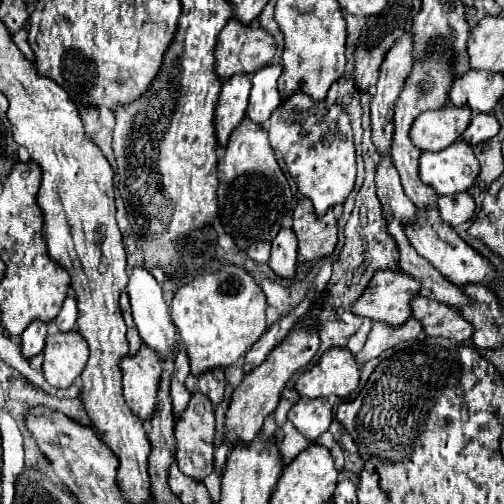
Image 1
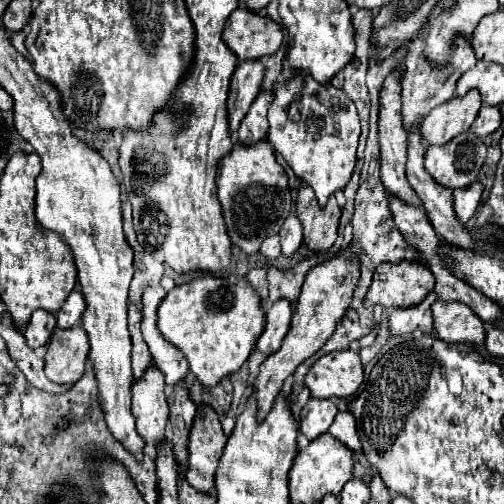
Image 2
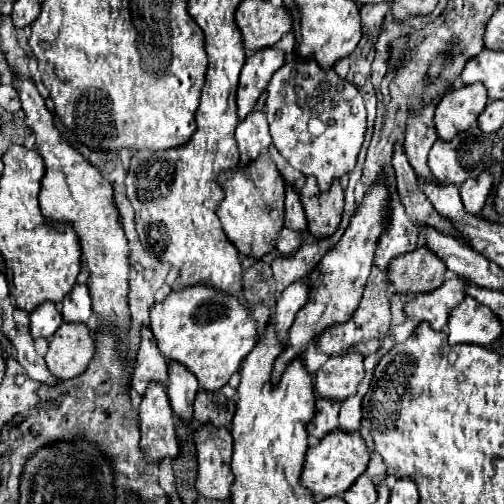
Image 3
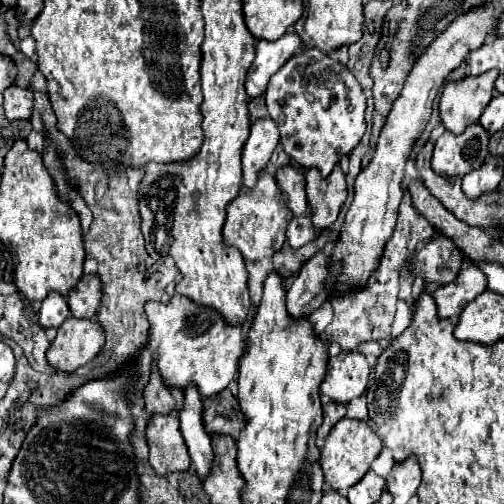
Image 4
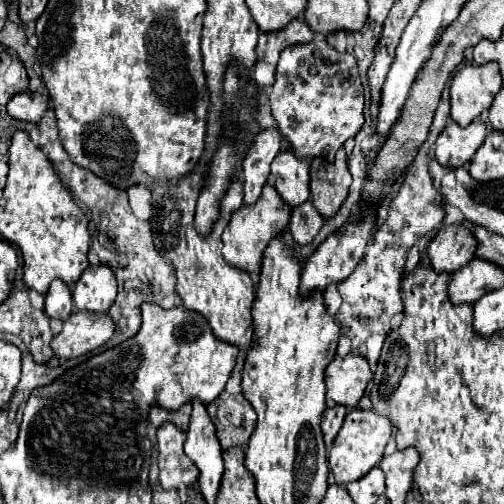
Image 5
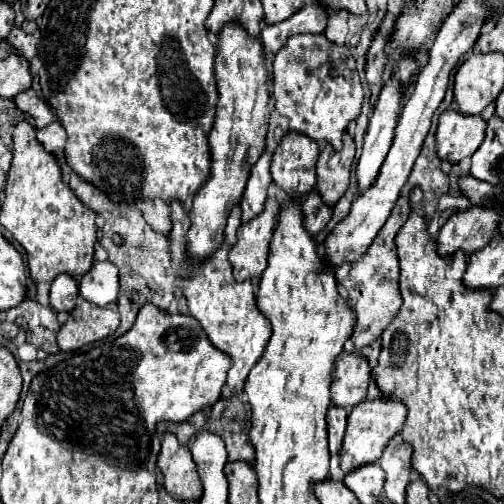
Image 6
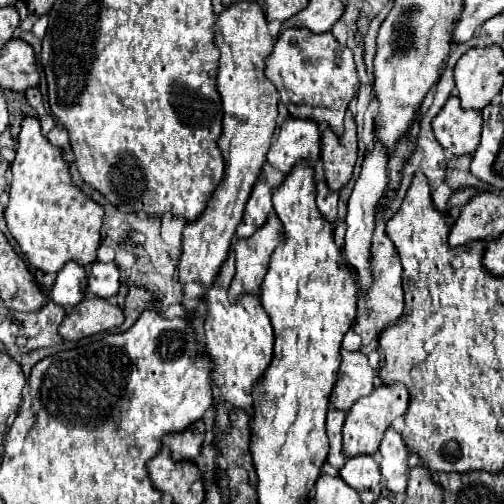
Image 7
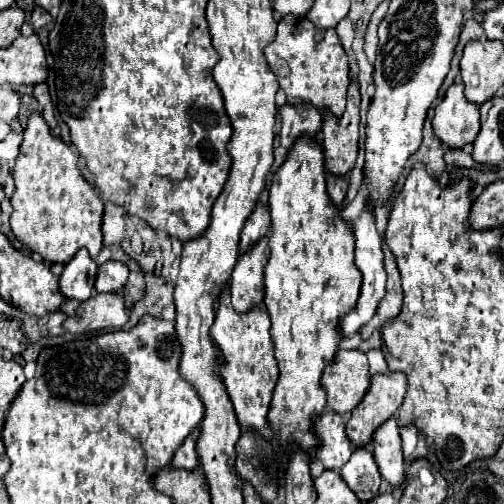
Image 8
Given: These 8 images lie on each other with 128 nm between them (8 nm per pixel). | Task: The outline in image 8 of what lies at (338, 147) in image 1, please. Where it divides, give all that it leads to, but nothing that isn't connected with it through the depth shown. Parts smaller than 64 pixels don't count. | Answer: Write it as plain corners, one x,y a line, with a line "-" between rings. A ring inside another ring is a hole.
304,16
296,18
294,24
278,24
276,40
264,48
264,54
280,88
286,92
288,104
310,104
318,110
330,110
334,116
342,116
350,78
348,56
334,28
316,28
304,20

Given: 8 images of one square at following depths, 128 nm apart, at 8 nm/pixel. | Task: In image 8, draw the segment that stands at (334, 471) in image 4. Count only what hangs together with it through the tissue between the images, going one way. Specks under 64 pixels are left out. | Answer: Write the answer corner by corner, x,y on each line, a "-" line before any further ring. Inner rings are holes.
386,372
372,376
370,390
364,400
352,410
346,424
348,440
360,448
372,442
372,436
380,424
392,418
406,396
406,376
402,372

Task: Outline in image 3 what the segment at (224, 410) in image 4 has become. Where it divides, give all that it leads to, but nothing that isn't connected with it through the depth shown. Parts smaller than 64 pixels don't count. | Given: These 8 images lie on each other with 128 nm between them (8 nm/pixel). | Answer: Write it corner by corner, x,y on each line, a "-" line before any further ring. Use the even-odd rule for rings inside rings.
222,386
216,392
206,392
198,390
196,400
194,400
194,422
198,424
216,424
216,426
226,426
234,418
236,410
236,390
232,386

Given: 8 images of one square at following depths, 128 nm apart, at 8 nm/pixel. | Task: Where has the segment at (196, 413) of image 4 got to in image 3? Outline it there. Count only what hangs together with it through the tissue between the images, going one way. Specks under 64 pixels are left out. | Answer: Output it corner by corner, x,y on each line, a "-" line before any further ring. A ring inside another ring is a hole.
168,362
166,392
174,412
192,422
192,400
198,392
196,376
192,376
192,372
188,372
188,368
184,368
180,362

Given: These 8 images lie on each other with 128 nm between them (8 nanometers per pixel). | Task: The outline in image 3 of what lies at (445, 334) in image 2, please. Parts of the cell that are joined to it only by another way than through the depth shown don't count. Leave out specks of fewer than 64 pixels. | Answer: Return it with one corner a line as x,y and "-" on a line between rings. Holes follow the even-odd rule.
470,296
464,298
456,308
452,308
448,316
448,342
450,344
478,344
478,346
490,346
494,340
498,340
500,334
500,322
488,308
476,304

